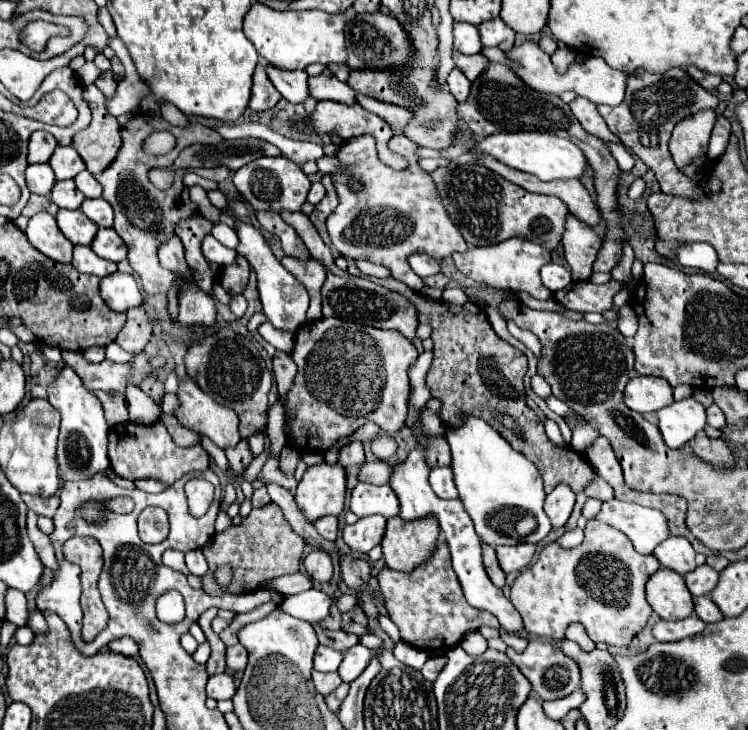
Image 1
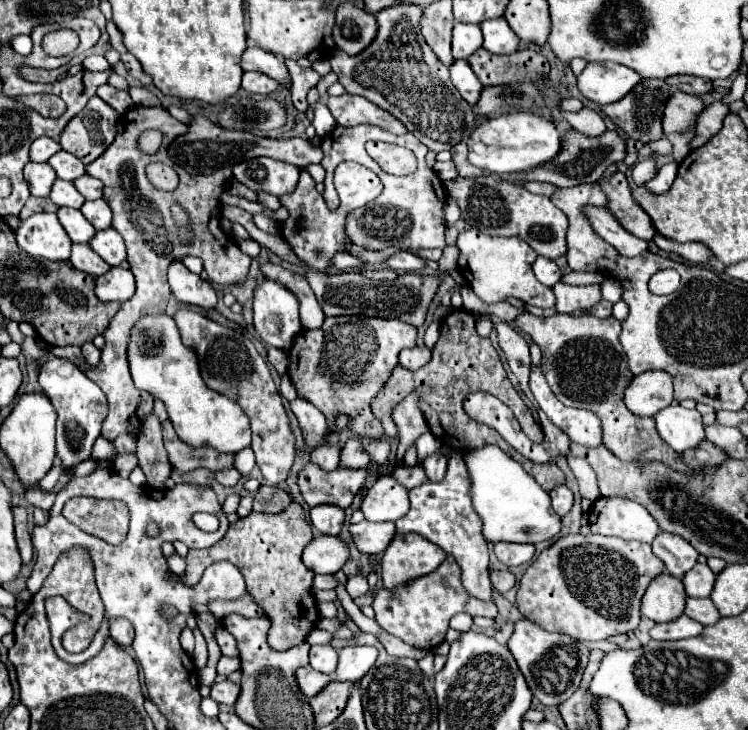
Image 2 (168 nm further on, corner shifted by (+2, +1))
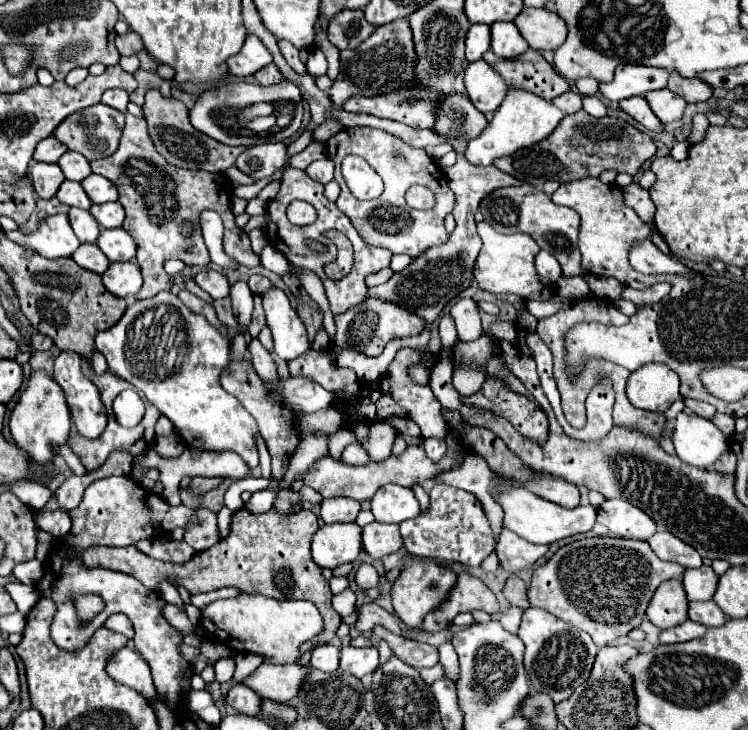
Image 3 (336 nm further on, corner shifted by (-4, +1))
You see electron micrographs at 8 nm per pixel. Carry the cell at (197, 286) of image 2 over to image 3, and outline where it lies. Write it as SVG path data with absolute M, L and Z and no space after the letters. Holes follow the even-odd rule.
M206 269L194 275L196 283L212 297L212 299L222 299L230 295L230 283L228 277L216 269Z

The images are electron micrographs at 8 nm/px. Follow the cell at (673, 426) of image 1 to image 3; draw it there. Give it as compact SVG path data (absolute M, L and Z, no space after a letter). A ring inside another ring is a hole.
M680 413L680 417L676 419L676 429L672 439L674 439L678 459L698 469L712 469L714 463L722 457L722 453L728 451L728 437L724 437L724 433L718 427L714 427L710 419L698 415L690 417L686 413Z

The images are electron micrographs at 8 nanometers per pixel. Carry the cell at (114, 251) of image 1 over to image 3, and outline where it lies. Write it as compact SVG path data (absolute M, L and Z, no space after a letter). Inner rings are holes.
M104 229L96 241L110 261L130 261L136 255L134 239L124 229Z

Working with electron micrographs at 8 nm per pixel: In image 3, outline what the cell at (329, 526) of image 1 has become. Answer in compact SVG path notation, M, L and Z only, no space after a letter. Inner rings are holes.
M334 497L322 501L320 517L324 523L350 523L356 521L360 511L360 503L348 497Z

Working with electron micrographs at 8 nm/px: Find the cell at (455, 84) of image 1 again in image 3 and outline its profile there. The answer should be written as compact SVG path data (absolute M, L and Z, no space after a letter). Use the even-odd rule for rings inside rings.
M482 59L468 65L464 75L464 85L470 101L482 113L496 111L504 93L508 91L504 79Z

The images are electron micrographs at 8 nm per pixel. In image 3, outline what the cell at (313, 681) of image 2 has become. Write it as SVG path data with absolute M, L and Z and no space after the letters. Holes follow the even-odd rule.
M262 663L242 683L254 689L264 699L270 699L274 703L288 703L296 695L296 689L300 689L304 673L308 673L308 667L300 667L296 663L294 665Z

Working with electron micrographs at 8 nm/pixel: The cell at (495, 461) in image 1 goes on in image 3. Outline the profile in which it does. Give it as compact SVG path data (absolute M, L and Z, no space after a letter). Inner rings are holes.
M520 487L512 489L512 491L502 489L496 495L496 499L504 509L504 527L512 529L514 533L518 533L520 537L524 537L530 543L550 545L558 539L566 539L566 537L572 537L572 535L578 535L578 533L586 533L596 523L596 509L592 505L586 505L586 507L580 505L580 507L574 507L574 509L566 509L566 507L560 507L556 503L544 501L542 497L536 497L534 493L528 493Z

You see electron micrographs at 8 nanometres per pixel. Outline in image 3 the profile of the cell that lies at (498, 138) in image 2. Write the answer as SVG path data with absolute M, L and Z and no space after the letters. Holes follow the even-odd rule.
M510 87L504 101L496 109L494 119L488 123L488 127L482 131L482 135L478 135L476 139L472 139L468 143L464 157L472 165L492 165L492 161L496 157L512 155L514 151L534 145L536 141L542 141L544 137L548 137L548 133L552 133L552 129L556 129L556 125L560 123L562 117L564 117L564 113L560 109L556 109L550 101L546 101L530 91Z

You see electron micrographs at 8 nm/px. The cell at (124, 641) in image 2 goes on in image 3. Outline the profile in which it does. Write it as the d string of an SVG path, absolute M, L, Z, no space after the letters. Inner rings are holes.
M116 613L116 615L108 617L108 619L106 619L106 623L104 623L104 627L106 627L106 629L110 629L110 631L116 631L116 633L122 633L122 635L124 635L124 637L128 637L128 639L132 639L132 635L134 635L132 623L130 623L126 617L122 617L120 613Z

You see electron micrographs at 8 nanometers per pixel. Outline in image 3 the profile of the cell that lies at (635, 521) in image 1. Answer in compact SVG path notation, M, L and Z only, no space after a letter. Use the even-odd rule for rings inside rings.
M608 499L598 509L598 523L606 525L612 535L626 539L646 541L656 533L656 523L644 511L620 499Z

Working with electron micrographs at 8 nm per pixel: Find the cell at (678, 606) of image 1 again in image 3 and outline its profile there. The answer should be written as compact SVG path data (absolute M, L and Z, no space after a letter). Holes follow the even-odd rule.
M680 579L664 581L664 585L656 589L646 609L646 617L660 629L676 627L688 619L688 599Z

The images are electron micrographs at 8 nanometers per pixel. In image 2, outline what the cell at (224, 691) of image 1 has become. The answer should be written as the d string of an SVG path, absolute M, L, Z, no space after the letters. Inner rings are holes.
M216 681L212 685L210 697L220 705L234 705L238 699L238 693L240 693L240 685L234 685L230 681Z

